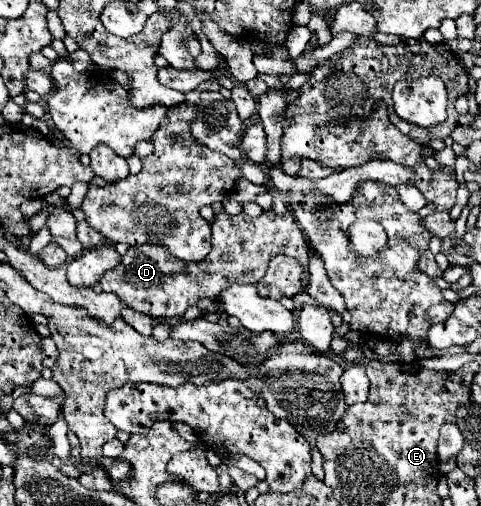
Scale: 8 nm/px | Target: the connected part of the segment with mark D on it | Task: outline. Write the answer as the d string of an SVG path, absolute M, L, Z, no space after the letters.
M269 210L263 212L259 218L251 218L247 214L231 216L227 212L219 212L209 224L213 230L213 248L205 260L183 262L155 244L131 246L121 264L103 276L101 288L105 292L113 292L137 312L143 312L151 318L167 318L183 316L185 310L193 306L199 298L217 298L219 292L229 288L231 284L257 284L265 276L269 260L273 256L293 256L303 266L307 266L309 262L305 236L291 212L275 214L273 210Z

